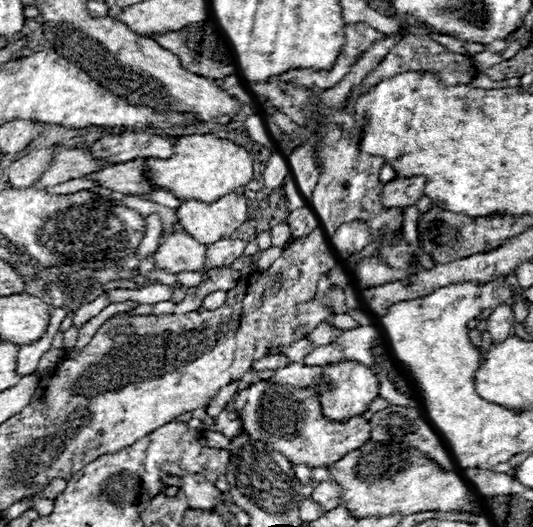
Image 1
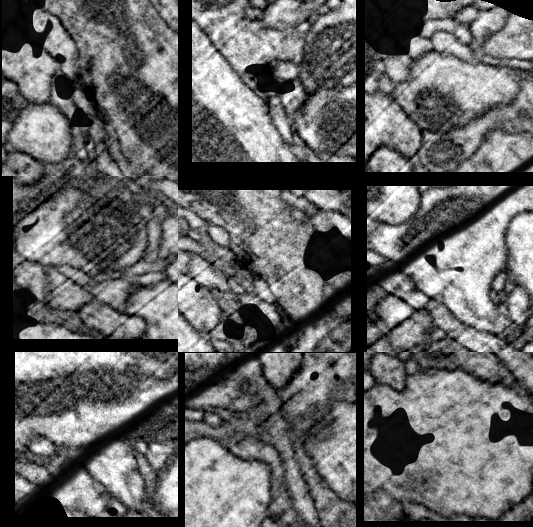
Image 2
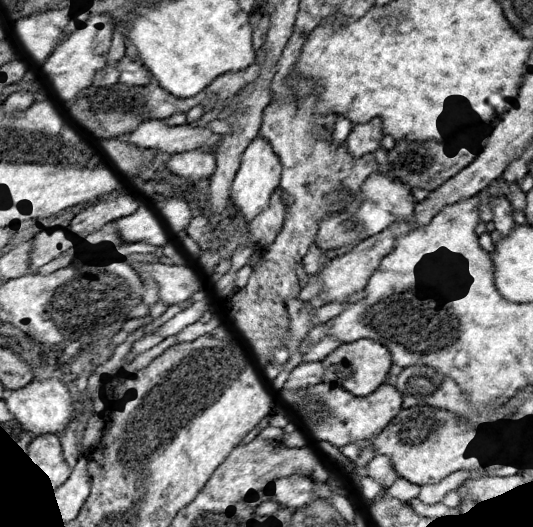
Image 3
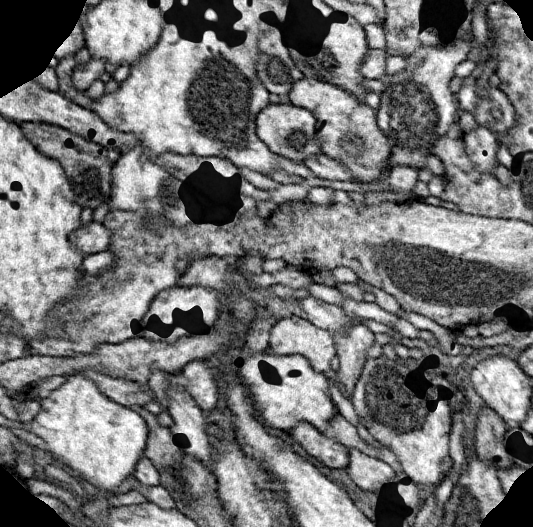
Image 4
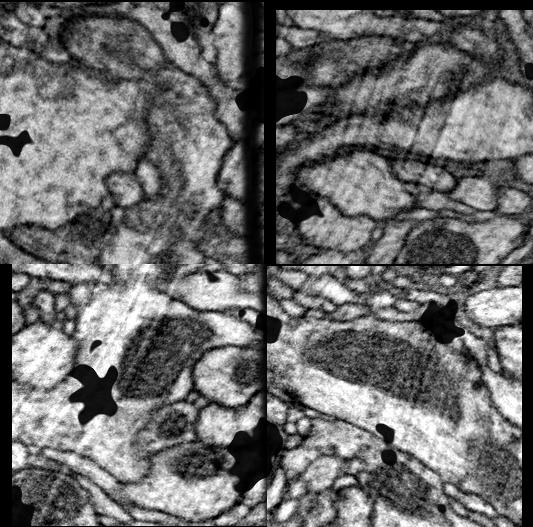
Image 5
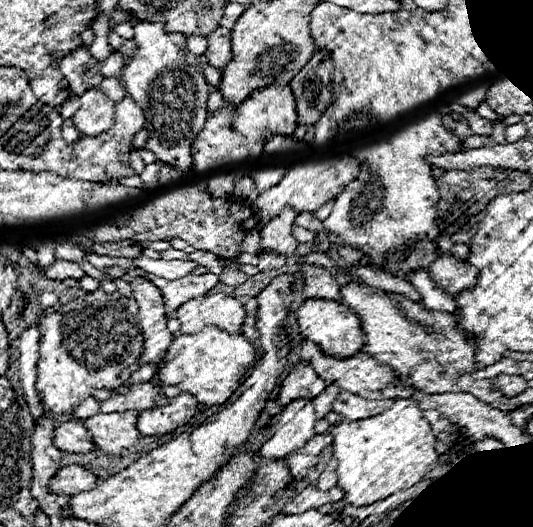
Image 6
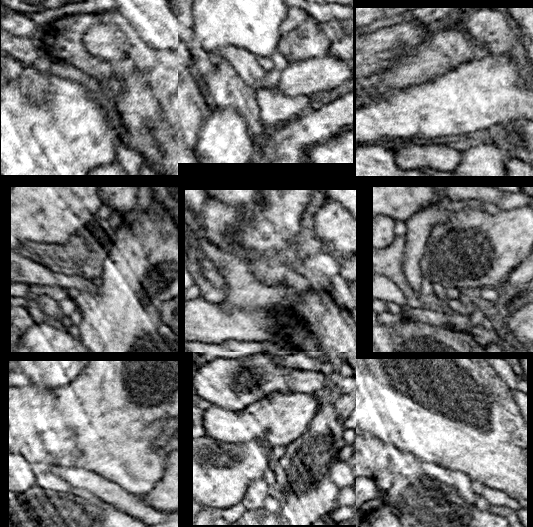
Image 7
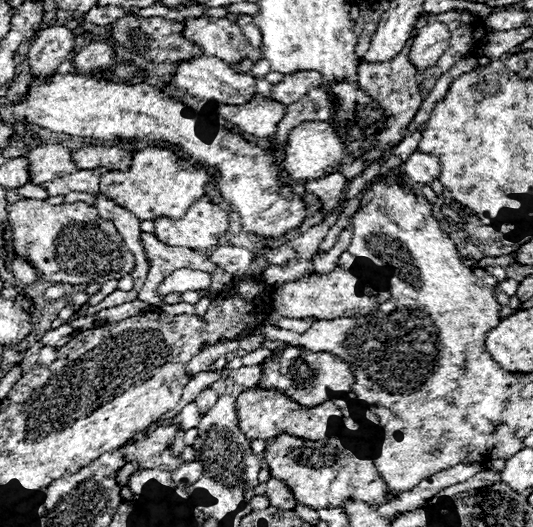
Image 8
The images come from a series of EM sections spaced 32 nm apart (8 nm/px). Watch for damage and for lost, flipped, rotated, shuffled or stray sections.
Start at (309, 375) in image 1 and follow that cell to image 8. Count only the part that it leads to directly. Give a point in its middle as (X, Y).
(247, 377)

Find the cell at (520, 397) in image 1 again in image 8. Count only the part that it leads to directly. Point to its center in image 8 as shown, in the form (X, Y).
(527, 341)

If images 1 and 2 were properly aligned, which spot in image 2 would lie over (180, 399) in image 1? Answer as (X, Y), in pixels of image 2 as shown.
(239, 99)

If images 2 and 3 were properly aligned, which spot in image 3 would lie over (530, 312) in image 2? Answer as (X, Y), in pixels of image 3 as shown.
(515, 214)

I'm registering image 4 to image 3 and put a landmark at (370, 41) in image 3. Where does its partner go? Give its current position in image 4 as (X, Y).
(4, 283)

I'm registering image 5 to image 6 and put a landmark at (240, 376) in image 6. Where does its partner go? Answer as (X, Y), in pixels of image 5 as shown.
(337, 160)

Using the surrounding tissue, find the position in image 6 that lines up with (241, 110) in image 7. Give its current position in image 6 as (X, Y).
(332, 364)

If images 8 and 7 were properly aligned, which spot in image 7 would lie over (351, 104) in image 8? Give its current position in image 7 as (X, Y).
(194, 83)

